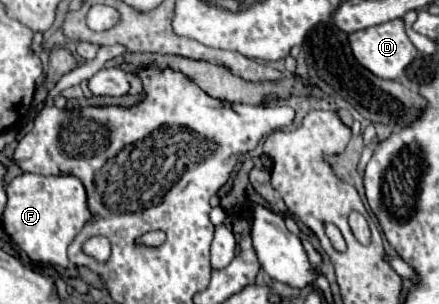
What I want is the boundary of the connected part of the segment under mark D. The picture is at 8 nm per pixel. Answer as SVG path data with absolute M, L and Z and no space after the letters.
M393 19L393 21L387 21L383 25L355 31L349 35L349 43L351 43L355 59L365 69L369 69L373 75L377 75L381 79L399 79L405 73L405 69L413 63L413 59L417 57L417 49L409 41L409 37L405 33L405 25L401 19Z

